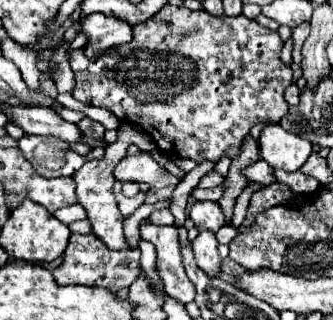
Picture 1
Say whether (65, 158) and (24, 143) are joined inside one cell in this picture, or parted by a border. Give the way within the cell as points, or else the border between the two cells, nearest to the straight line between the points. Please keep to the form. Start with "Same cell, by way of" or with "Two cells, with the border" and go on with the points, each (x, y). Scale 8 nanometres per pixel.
Same cell, by way of (46, 140)

